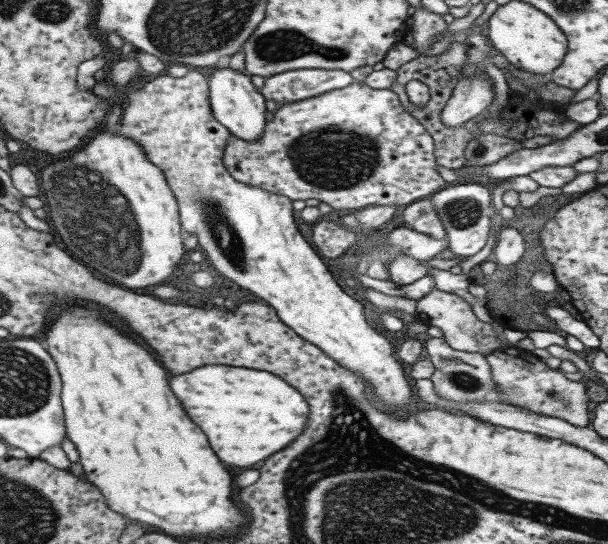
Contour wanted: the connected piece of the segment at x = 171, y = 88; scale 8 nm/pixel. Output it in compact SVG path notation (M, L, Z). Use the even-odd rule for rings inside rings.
M188 72L183 74L182 77L174 78L169 74L160 74L153 80L146 82L138 90L127 93L127 103L122 105L120 114L120 134L123 134L126 138L135 140L144 151L145 157L148 158L154 166L160 167L160 170L164 173L166 182L172 190L172 194L177 202L177 211L179 216L179 223L181 228L188 234L195 234L197 236L197 248L202 252L204 256L204 264L212 264L222 276L230 278L232 282L236 282L240 288L246 288L250 290L252 294L256 294L258 298L262 298L264 302L268 302L268 306L272 306L276 310L276 316L280 318L280 322L284 322L288 329L292 328L294 333L300 338L304 338L304 341L310 342L312 345L318 347L326 357L332 359L332 361L338 363L342 368L347 368L350 372L355 372L362 377L362 381L366 382L370 386L374 398L378 398L384 406L392 406L392 408L400 408L400 406L406 406L410 404L412 400L412 390L408 386L408 380L404 378L404 372L402 371L403 365L400 362L396 362L396 358L392 356L392 346L390 342L386 340L382 334L378 334L372 326L366 324L364 319L364 307L358 303L355 299L346 295L338 285L336 281L330 275L328 269L324 265L323 258L320 257L319 253L314 251L308 242L298 233L298 229L294 225L294 218L292 217L292 200L279 194L272 194L266 192L263 188L256 188L243 182L236 182L224 168L222 164L223 148L226 139L231 135L228 129L225 129L218 121L214 119L212 115L211 106L209 105L207 80L200 74L200 72Z

